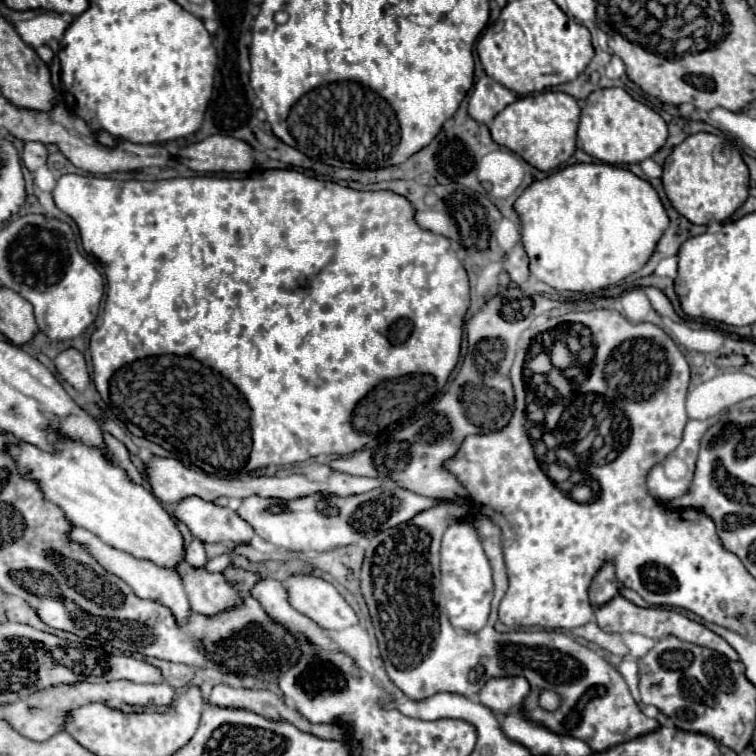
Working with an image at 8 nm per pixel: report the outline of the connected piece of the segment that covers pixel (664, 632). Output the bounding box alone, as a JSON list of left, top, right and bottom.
[595,597,737,661]

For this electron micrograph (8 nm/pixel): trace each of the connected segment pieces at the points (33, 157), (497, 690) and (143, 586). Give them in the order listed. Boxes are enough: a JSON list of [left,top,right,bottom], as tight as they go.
[[23,141,47,171],[479,677,529,715],[69,527,189,623]]

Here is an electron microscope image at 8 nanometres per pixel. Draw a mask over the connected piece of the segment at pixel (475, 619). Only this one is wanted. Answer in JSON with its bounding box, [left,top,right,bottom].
[440,521,493,633]

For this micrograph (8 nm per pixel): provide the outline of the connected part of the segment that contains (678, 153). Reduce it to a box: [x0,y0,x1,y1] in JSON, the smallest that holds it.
[663,133,749,225]

